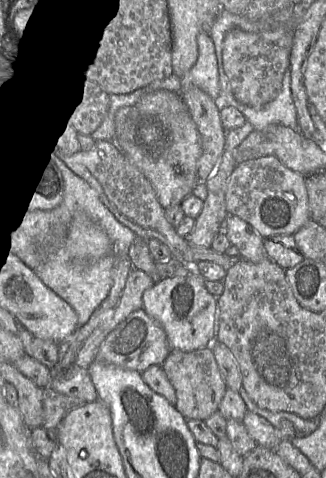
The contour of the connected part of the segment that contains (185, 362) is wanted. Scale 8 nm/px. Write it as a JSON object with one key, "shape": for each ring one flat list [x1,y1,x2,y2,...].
{"shape":[[205,347,189,352,171,350,161,366,175,389,175,408,186,420,198,419,204,421,218,411,227,387,211,348]]}

